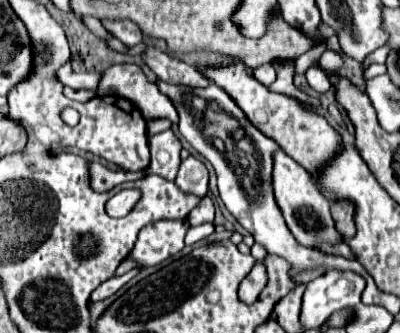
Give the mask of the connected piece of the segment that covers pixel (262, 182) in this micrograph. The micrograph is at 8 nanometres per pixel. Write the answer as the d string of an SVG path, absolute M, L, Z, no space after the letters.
M160 78L156 80L156 86L172 100L174 108L178 110L180 134L196 152L200 152L214 166L218 176L220 198L226 204L228 212L254 236L256 242L260 242L266 248L266 252L286 258L292 264L290 272L294 274L308 268L324 266L328 270L332 268L354 270L366 276L364 266L356 260L326 256L318 250L306 248L296 242L296 238L292 236L282 218L280 208L276 206L272 192L272 156L278 144L268 136L264 136L260 130L256 130L250 124L250 120L242 114L242 110L236 108L234 100L226 92L220 92L216 84L210 84L206 88L190 88L182 84L168 84Z

